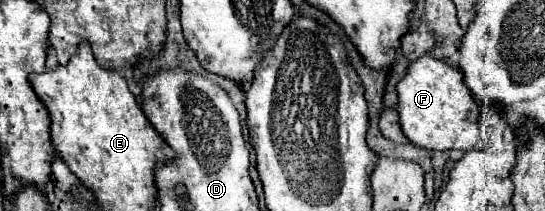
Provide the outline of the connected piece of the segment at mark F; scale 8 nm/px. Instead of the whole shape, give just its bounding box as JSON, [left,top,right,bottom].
[396,57,482,149]

